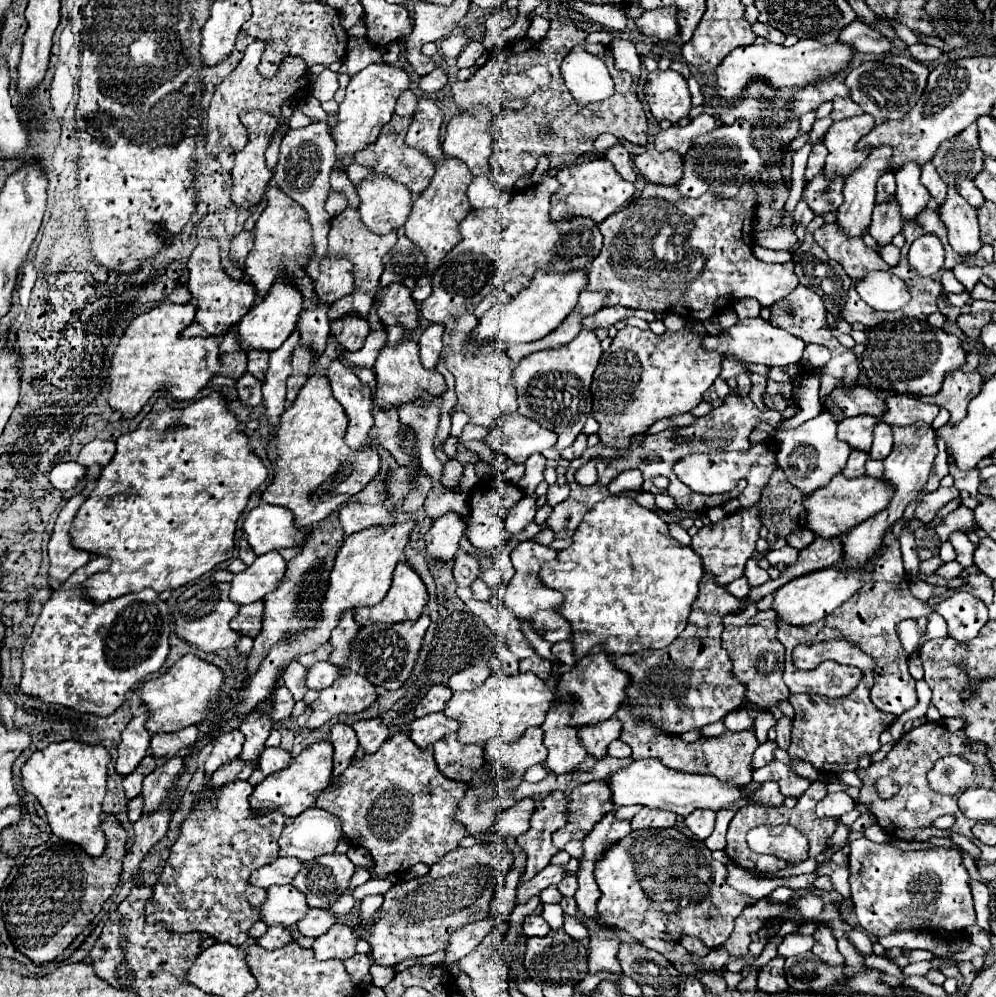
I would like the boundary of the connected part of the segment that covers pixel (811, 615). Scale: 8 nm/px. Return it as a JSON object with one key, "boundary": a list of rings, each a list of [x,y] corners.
{"boundary":[[[836,565],[832,569],[824,569],[820,573],[810,573],[804,577],[798,577],[796,581],[790,581],[788,585],[780,587],[774,595],[772,611],[776,611],[778,619],[790,625],[810,625],[828,613],[832,613],[836,607],[840,607],[848,597],[852,597],[860,589],[860,581],[868,581],[868,565],[864,569],[856,569],[856,573],[840,573]]]}

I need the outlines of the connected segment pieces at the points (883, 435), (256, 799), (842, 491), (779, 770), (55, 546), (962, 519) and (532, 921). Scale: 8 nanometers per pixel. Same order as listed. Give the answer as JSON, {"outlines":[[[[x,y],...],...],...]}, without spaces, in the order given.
{"outlines":[[[[878,423],[874,429],[874,443],[870,449],[870,459],[886,459],[892,451],[892,427],[888,423]]],[[[328,741],[314,743],[306,751],[302,751],[298,757],[292,759],[288,769],[282,769],[280,773],[274,773],[272,777],[266,777],[250,795],[250,809],[252,811],[280,811],[288,819],[298,817],[302,811],[312,807],[318,799],[318,795],[330,785],[332,779],[332,745]]],[[[838,473],[824,489],[818,489],[816,493],[812,493],[812,497],[804,499],[806,527],[814,531],[818,537],[826,537],[826,539],[840,537],[840,533],[856,525],[856,521],[864,521],[864,517],[870,517],[872,513],[884,509],[884,505],[888,505],[890,495],[892,493],[888,493],[888,489],[880,485],[880,479],[866,477],[866,475],[858,479],[846,479],[842,473]]],[[[770,761],[766,767],[756,769],[752,773],[752,781],[756,783],[776,781],[786,797],[800,797],[810,787],[810,781],[804,781],[804,778],[796,774],[788,763],[780,761]]],[[[82,495],[72,497],[64,509],[60,511],[56,525],[54,525],[54,533],[50,537],[48,543],[48,557],[50,557],[50,569],[48,569],[48,577],[50,583],[58,583],[62,585],[76,569],[80,569],[82,565],[86,565],[90,561],[90,555],[86,551],[74,549],[70,543],[70,525],[74,521],[74,515],[78,511],[78,507],[84,503]]],[[[958,507],[956,511],[952,511],[950,515],[946,515],[942,519],[942,523],[936,527],[936,533],[946,543],[950,539],[950,535],[956,533],[956,531],[962,531],[962,533],[968,535],[976,529],[978,529],[978,523],[974,521],[974,513],[970,509],[960,509]]],[[[528,915],[524,919],[522,931],[526,937],[544,937],[550,933],[550,925],[540,915]]]]}

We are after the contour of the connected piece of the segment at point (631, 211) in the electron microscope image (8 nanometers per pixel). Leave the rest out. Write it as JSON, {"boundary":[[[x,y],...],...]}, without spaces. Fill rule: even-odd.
{"boundary":[[[744,183],[732,199],[702,195],[698,199],[682,199],[676,187],[646,185],[640,199],[630,201],[624,209],[604,219],[598,227],[604,235],[600,255],[590,265],[588,291],[604,291],[604,305],[622,305],[626,309],[644,309],[652,313],[676,313],[684,319],[704,321],[726,305],[742,297],[756,297],[762,307],[772,307],[798,287],[794,263],[764,263],[752,253],[756,193]]]}

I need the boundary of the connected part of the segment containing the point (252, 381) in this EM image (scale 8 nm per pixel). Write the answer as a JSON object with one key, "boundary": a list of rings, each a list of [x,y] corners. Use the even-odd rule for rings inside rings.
{"boundary":[[[246,373],[244,377],[240,377],[240,381],[236,383],[236,391],[238,391],[238,399],[244,407],[256,407],[262,403],[262,383],[256,381],[256,377],[252,377],[250,373]]]}

